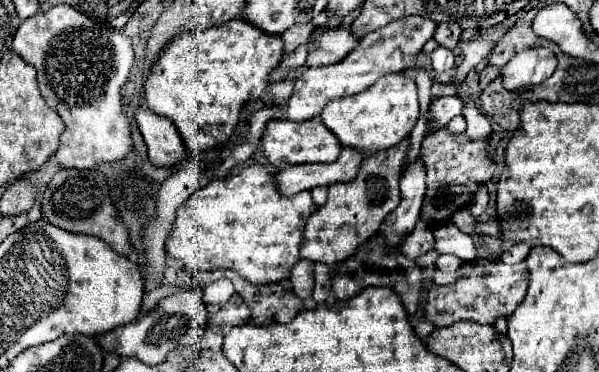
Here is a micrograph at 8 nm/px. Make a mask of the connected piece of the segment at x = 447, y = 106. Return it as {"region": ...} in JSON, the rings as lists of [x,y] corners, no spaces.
{"region":[[[442,96],[432,104],[432,116],[436,116],[436,128],[444,128],[454,116],[462,114],[464,102],[460,96]]]}

